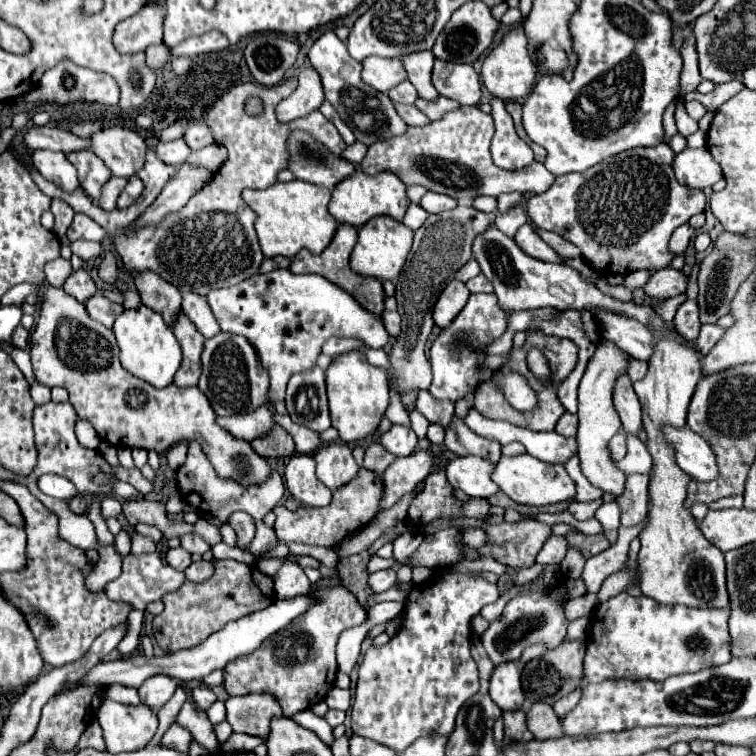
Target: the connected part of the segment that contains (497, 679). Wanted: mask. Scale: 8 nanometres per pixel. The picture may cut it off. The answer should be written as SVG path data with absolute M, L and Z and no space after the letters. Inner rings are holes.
M514 661L496 665L490 677L490 697L500 709L520 709L524 705L520 667Z

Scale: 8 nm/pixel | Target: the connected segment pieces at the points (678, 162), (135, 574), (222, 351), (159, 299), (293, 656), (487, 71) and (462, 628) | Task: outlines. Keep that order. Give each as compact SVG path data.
M706 147L700 149L684 149L674 159L674 173L682 185L704 189L712 187L722 179L722 167L710 157Z
M154 551L154 553L142 553L142 555L128 553L128 555L124 555L120 577L114 579L114 581L108 581L108 583L104 585L104 593L110 595L112 601L130 603L134 609L144 611L150 601L158 601L158 599L162 599L166 593L176 591L184 581L186 581L184 573L182 573L182 571L176 571L174 567L170 567L170 565L162 559L162 555L160 555L158 551Z
M218 333L216 337L206 341L202 353L202 377L198 387L208 397L216 415L250 413L270 403L270 377L260 365L256 349L250 345L250 341L246 341L246 337L234 333Z
M150 271L136 275L136 287L142 297L142 303L146 307L150 307L152 311L160 313L164 317L164 321L172 327L178 319L178 313L182 311L180 291Z
M342 585L320 587L314 591L314 597L318 597L318 605L312 605L306 613L302 613L302 617L296 617L290 625L286 625L286 629L274 633L254 653L238 657L226 665L224 687L228 695L272 693L278 697L286 717L310 709L326 697L326 693L334 687L338 671L338 635L344 629L356 627L366 621L366 611L356 601L356 597Z
M522 23L516 29L508 31L504 35L504 41L488 53L482 63L482 81L490 95L500 97L502 101L524 101L524 97L532 91L536 81L536 65L526 49L526 35L522 31Z
M446 569L432 585L412 589L406 601L406 613L402 615L402 625L394 639L390 639L384 647L370 647L364 655L350 713L352 731L356 735L378 741L396 753L402 753L418 737L430 735L432 731L450 735L458 709L480 689L478 667L470 655L470 621L480 613L484 605L494 603L498 597L498 587L488 583L484 577L472 571L452 569Z

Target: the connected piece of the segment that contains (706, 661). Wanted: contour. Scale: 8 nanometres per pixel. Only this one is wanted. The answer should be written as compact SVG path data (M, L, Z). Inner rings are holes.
M620 593L600 603L600 607L592 615L588 649L584 657L584 677L590 683L600 683L608 679L664 681L672 675L698 673L708 667L722 665L732 659L728 617L730 609L692 609L686 605L662 605L646 595L632 597L628 593Z

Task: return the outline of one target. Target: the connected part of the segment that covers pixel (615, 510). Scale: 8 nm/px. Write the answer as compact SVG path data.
M616 499L610 501L610 503L604 503L604 505L596 511L596 519L604 525L608 541L614 543L616 537L618 537L618 527L620 527L620 507L618 507Z

